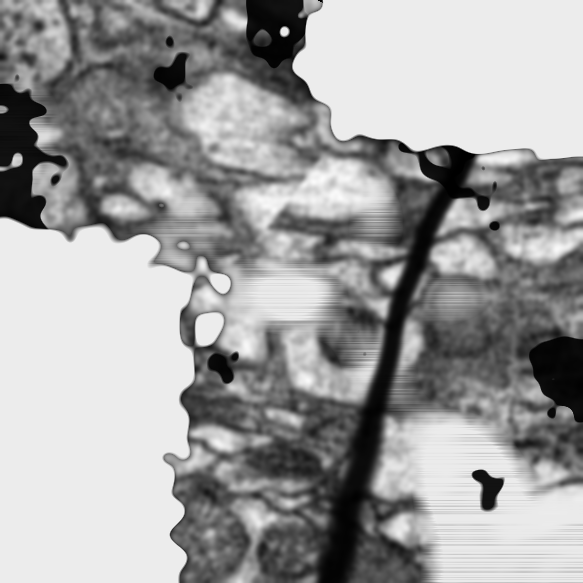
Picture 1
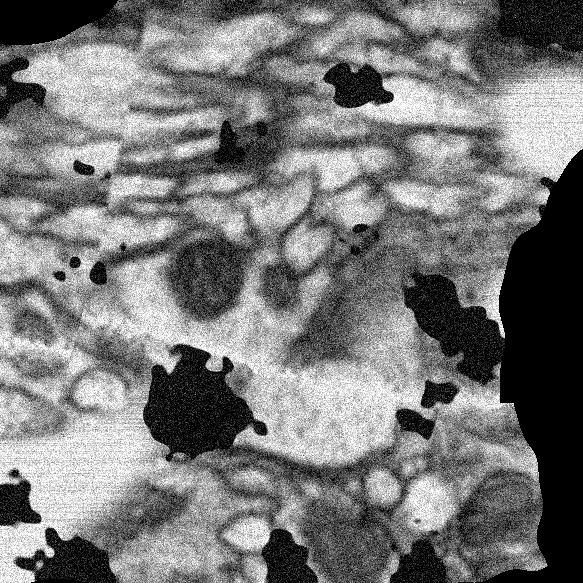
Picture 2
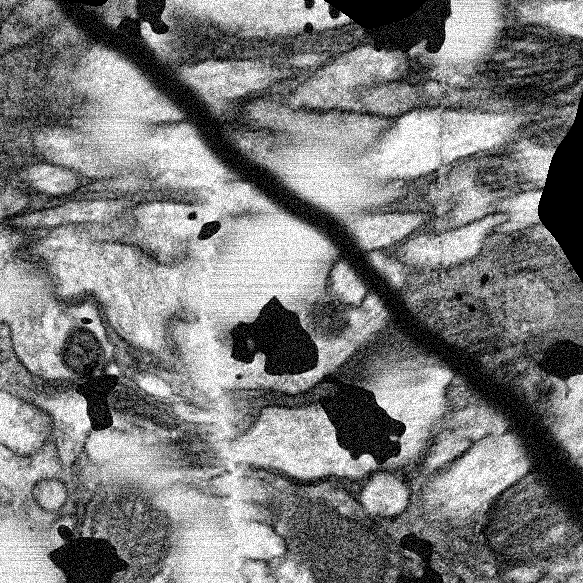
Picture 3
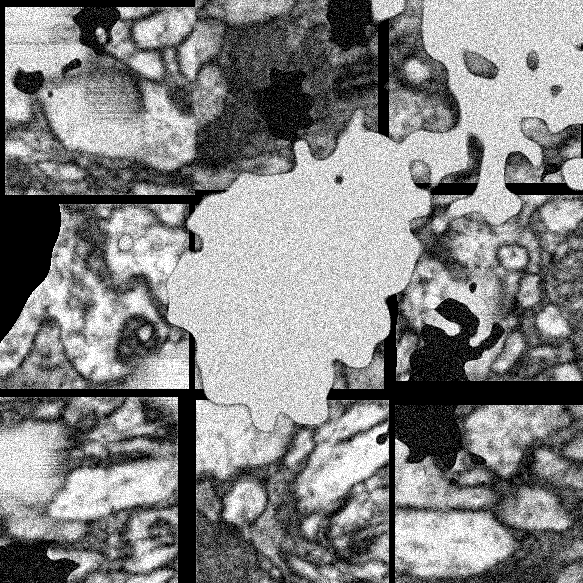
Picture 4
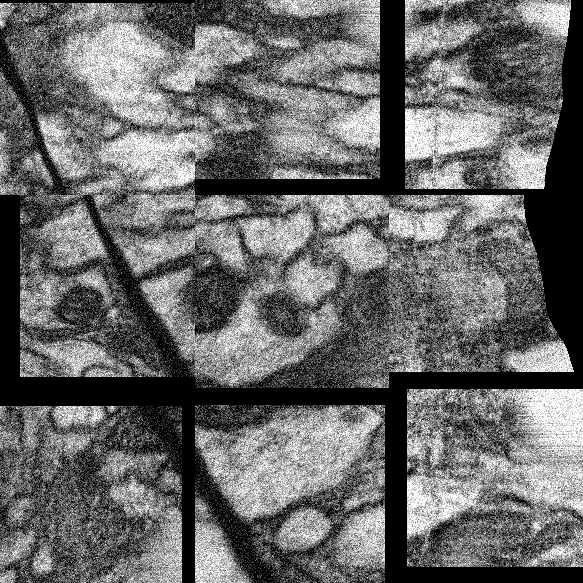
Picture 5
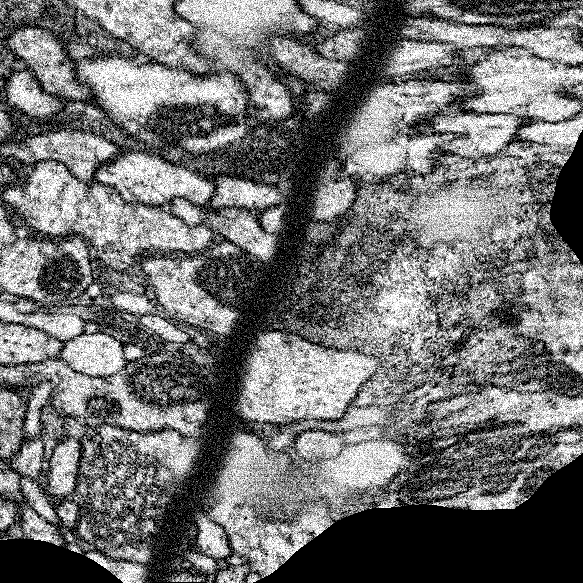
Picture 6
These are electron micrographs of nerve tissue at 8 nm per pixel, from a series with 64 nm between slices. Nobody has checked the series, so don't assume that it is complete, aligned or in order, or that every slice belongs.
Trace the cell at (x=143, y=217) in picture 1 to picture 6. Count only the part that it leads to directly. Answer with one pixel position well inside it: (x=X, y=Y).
(x=22, y=91)

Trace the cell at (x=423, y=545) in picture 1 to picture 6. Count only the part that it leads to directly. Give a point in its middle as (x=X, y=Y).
(x=317, y=446)

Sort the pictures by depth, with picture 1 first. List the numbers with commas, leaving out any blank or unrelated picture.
1, 4, 3, 5, 2, 6

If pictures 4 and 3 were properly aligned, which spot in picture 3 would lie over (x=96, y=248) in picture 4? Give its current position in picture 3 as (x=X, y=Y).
(x=46, y=264)

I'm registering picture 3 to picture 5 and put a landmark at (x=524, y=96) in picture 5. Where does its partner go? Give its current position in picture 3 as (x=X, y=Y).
(x=525, y=94)

